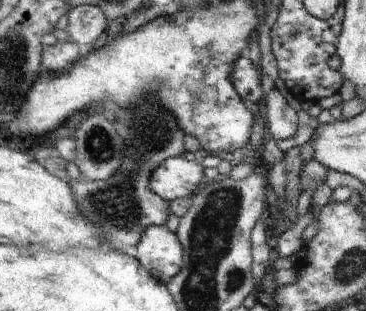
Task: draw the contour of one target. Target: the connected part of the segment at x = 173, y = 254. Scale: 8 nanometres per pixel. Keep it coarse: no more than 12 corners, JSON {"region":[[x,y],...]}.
{"region":[[150,225],[133,255],[163,285],[181,270],[181,242]]}

